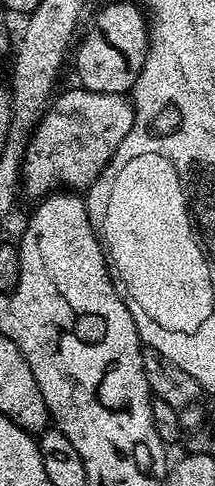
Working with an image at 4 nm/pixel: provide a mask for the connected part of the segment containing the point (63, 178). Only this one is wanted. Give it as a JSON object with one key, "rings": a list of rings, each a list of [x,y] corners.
{"rings":[[[75,90],[60,91],[51,100],[28,142],[22,168],[22,191],[32,201],[39,201],[45,195],[61,189],[83,192],[83,187],[90,186],[104,170],[109,170],[110,164],[115,160],[118,145],[126,141],[126,133],[130,133],[134,123],[136,110],[132,107],[131,98]]]}

